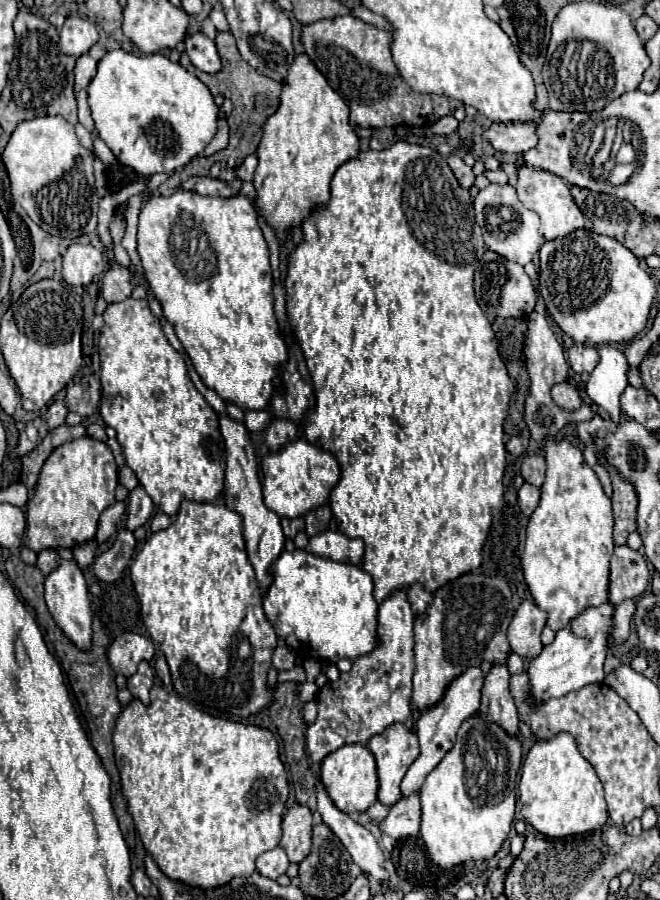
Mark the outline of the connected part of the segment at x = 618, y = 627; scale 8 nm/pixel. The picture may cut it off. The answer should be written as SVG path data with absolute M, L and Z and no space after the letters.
M625 599L617 611L615 611L615 631L613 631L613 645L621 645L623 641L627 641L629 637L629 623L631 623L631 615L635 611L635 601L633 599Z

